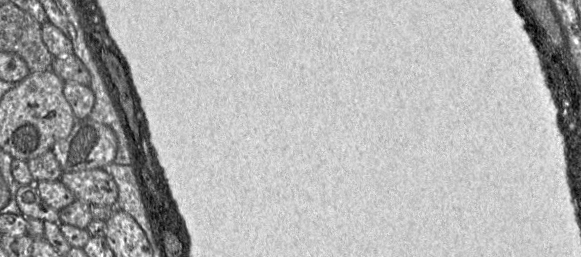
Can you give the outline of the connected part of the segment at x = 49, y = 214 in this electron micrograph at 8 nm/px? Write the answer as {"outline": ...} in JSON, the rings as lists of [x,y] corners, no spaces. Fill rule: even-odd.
{"outline":[[[37,182],[21,185],[16,193],[16,202],[23,216],[42,221],[61,223],[59,211],[46,204],[37,190]]]}

